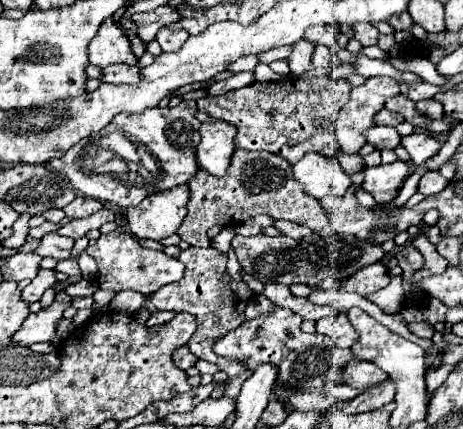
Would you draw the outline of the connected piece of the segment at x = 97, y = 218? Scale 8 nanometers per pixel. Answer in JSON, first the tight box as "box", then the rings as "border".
{"box":[59,209,115,239],"border":[[[101,209],[101,211],[93,213],[91,217],[65,223],[65,225],[59,229],[59,233],[63,233],[65,237],[71,237],[71,239],[79,239],[79,237],[85,237],[89,231],[99,229],[103,223],[113,221],[113,217],[115,217],[115,213],[113,213],[111,209]]]}

